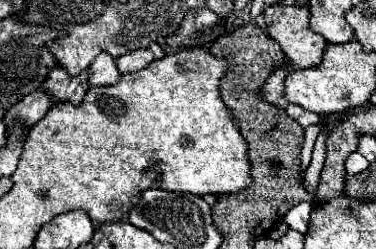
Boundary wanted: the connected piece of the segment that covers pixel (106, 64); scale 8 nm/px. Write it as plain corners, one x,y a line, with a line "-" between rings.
101,53
89,67
89,87
107,87
119,81
121,73
115,69
115,59

